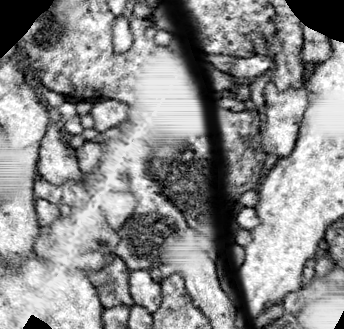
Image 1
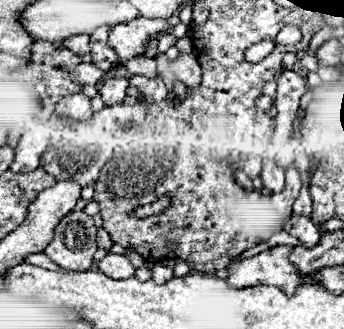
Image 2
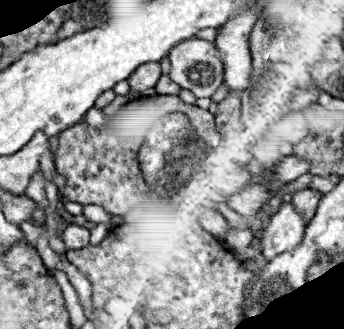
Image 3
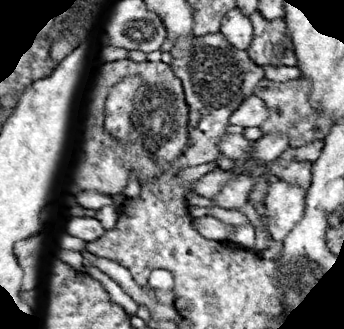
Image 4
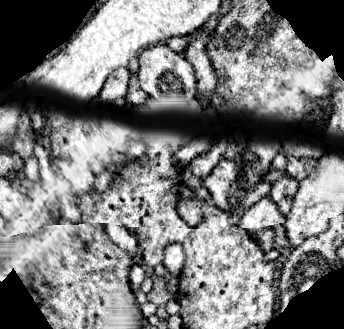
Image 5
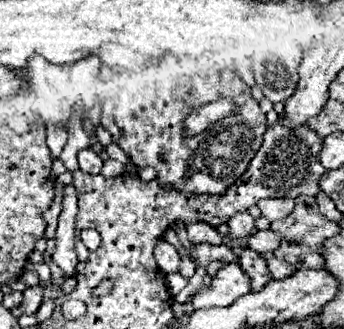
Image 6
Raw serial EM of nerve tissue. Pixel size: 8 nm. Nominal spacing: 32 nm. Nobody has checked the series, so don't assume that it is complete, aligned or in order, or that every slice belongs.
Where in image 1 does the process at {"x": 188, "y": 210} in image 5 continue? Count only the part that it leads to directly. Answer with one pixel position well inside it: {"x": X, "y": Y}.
{"x": 105, "y": 113}

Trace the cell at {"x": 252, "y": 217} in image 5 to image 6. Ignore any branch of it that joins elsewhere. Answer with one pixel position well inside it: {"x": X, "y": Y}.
{"x": 231, "y": 283}

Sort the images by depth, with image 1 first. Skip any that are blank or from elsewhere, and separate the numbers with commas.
1, 2, 6, 4, 3, 5

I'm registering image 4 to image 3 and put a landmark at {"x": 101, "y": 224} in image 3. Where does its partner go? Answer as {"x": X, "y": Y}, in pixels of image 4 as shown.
{"x": 105, "y": 207}

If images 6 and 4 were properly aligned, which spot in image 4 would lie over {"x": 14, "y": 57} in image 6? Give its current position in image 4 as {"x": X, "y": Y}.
{"x": 30, "y": 225}

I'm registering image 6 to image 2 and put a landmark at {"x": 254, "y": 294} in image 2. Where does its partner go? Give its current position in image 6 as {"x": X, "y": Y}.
{"x": 73, "y": 51}

